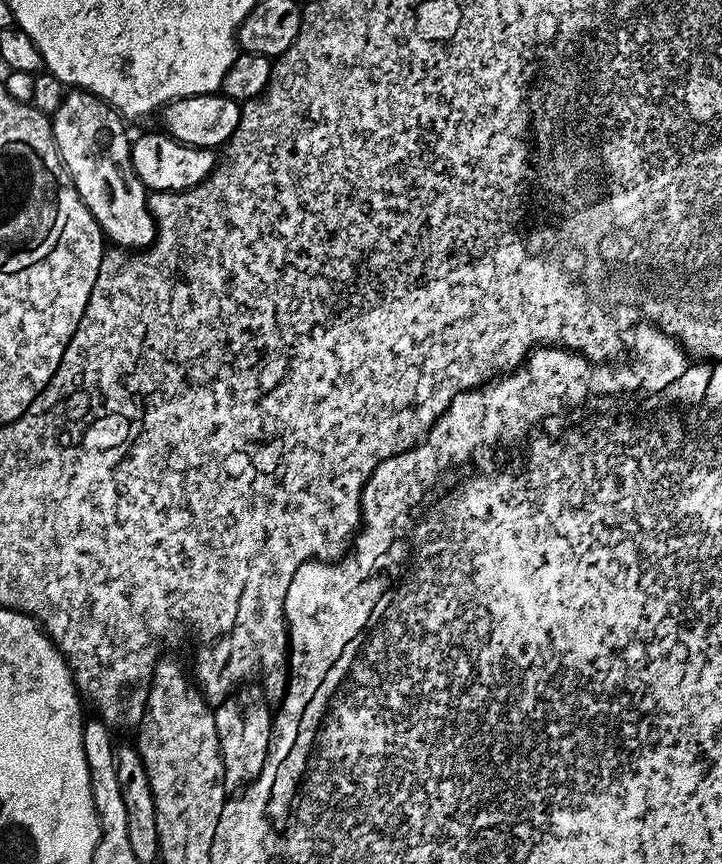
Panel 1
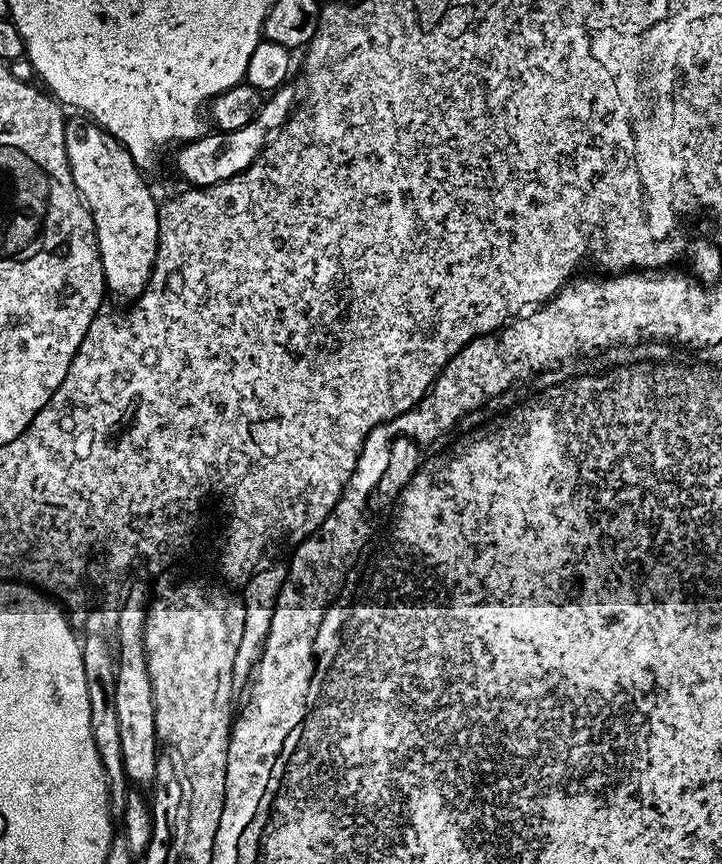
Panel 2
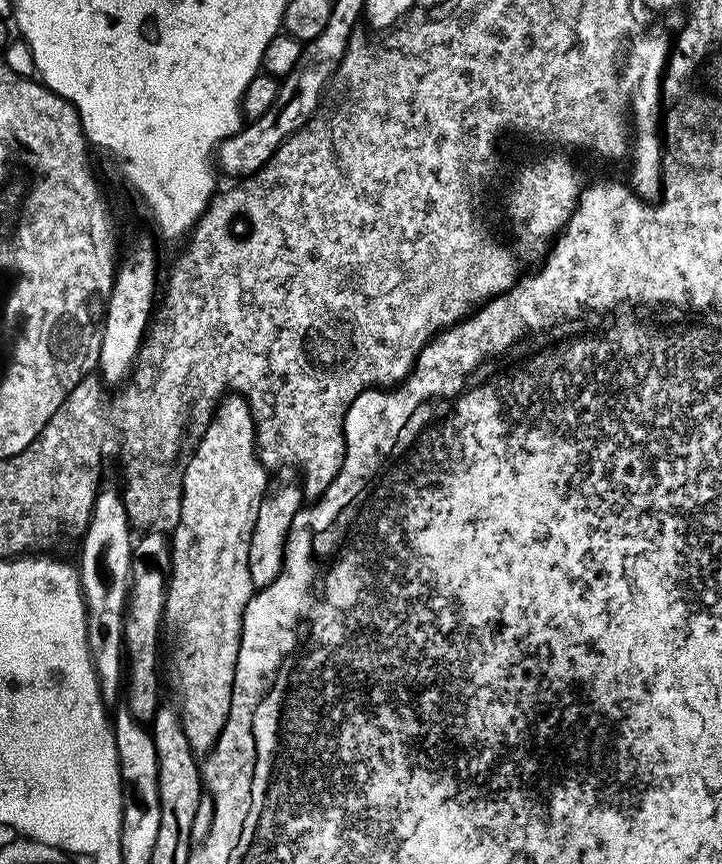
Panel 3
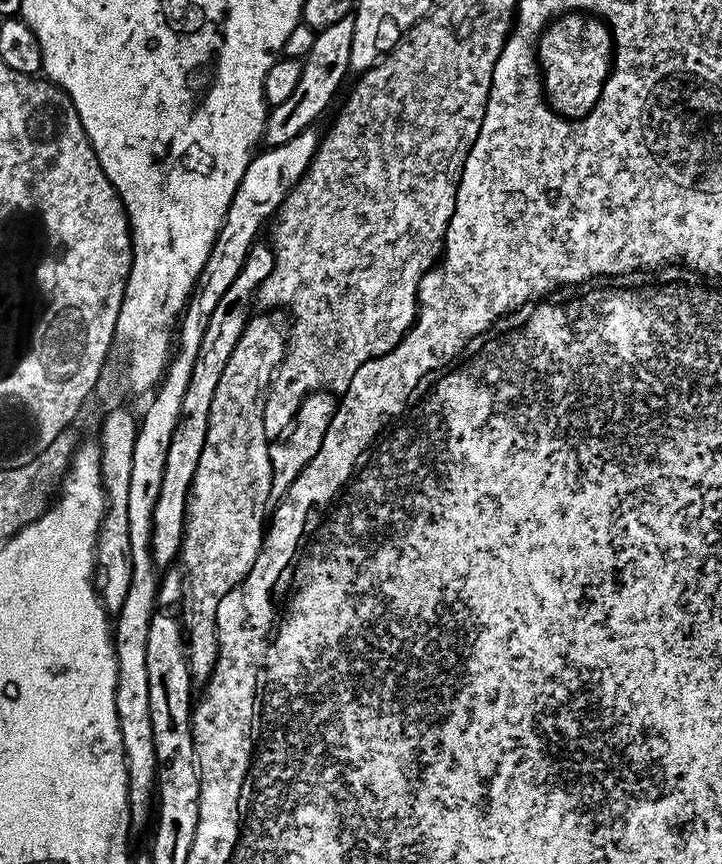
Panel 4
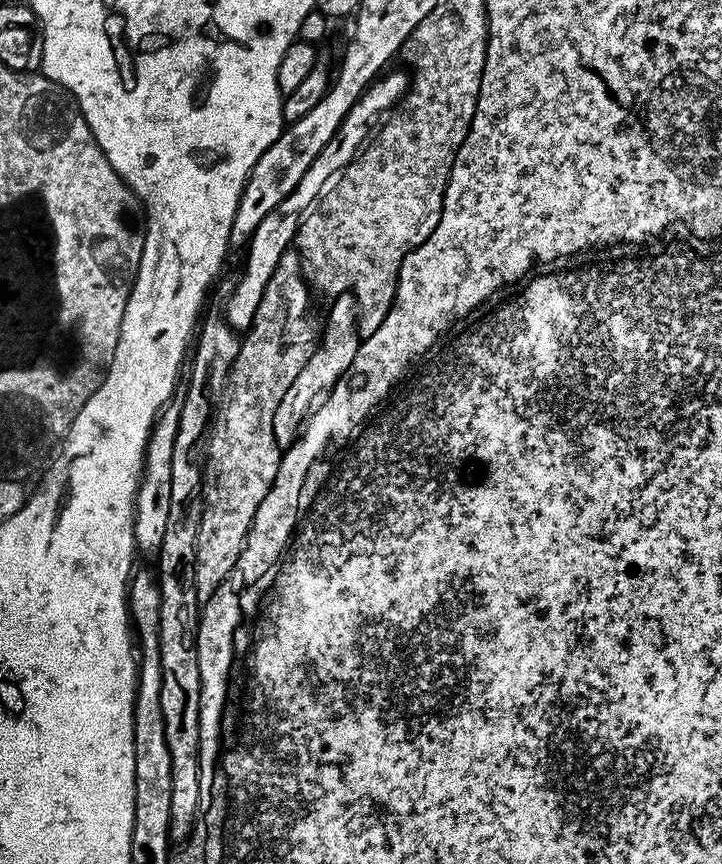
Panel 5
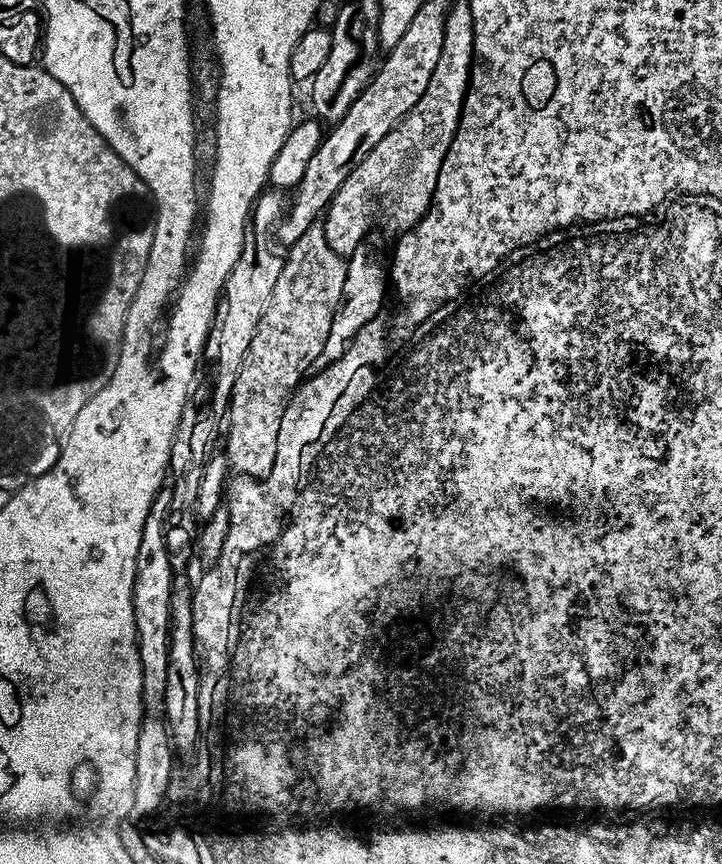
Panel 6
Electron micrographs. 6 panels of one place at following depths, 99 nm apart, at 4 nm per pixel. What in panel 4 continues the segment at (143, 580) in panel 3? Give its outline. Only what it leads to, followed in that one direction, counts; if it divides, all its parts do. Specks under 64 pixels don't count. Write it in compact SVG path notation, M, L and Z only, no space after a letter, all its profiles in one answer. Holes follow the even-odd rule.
M257 242L250 246L246 254L246 262L242 262L242 270L238 270L238 278L230 282L226 294L218 298L218 306L214 306L214 314L210 314L210 322L206 322L206 334L202 334L202 346L198 346L198 358L194 358L194 370L190 374L190 386L186 386L186 395L182 397L182 410L178 414L178 424L174 426L174 436L170 438L170 448L166 450L166 470L162 470L162 490L158 492L158 502L154 504L152 519L152 557L157 568L164 570L177 563L180 544L184 540L184 516L188 512L188 492L192 489L194 470L198 470L198 458L202 458L202 446L206 446L206 430L210 426L210 402L214 402L214 390L218 390L218 382L222 378L222 370L226 370L226 362L230 362L230 354L234 354L234 346L238 346L238 338L246 330L253 311L252 300L257 299L262 282L274 270L276 255L272 253L271 243Z

